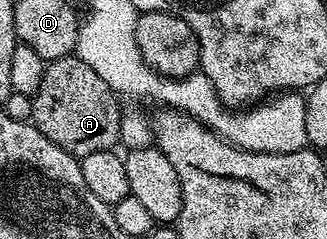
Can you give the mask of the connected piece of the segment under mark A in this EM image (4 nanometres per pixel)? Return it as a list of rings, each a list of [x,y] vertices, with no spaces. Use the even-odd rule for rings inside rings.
[[[79,57],[57,58],[48,63],[39,92],[33,94],[32,100],[33,125],[47,136],[47,140],[59,144],[63,152],[78,160],[91,156],[91,152],[114,149],[121,141],[123,109],[119,95],[99,72],[95,72],[95,68],[83,64]]]

